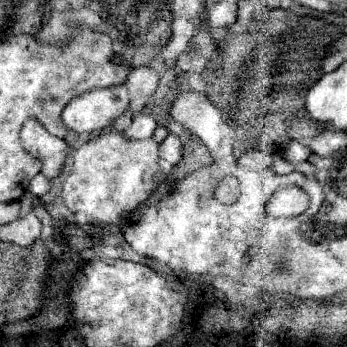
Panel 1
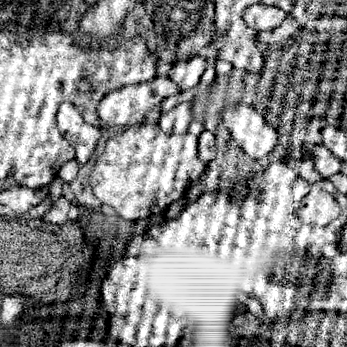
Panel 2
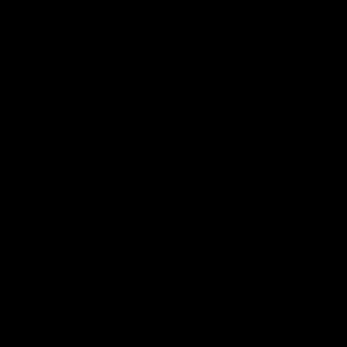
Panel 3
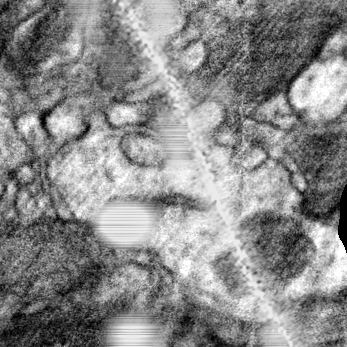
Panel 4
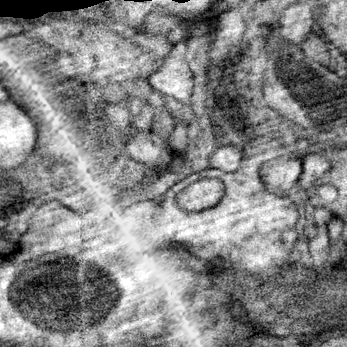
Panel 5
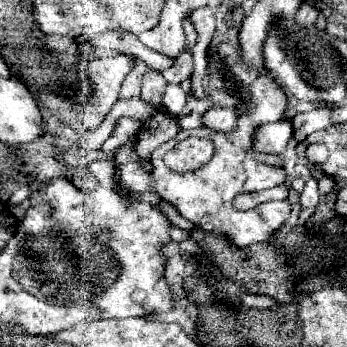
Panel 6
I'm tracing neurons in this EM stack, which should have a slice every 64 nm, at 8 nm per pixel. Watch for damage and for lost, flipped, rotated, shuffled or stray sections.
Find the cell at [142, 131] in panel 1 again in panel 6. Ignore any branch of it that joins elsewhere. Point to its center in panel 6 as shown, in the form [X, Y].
[220, 119]

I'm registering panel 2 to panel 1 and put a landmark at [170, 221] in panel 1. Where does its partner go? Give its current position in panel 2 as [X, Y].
[198, 219]

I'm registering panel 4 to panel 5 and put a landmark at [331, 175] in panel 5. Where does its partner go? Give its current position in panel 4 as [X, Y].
[14, 130]

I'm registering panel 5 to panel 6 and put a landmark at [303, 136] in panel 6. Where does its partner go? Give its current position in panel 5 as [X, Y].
[313, 177]

